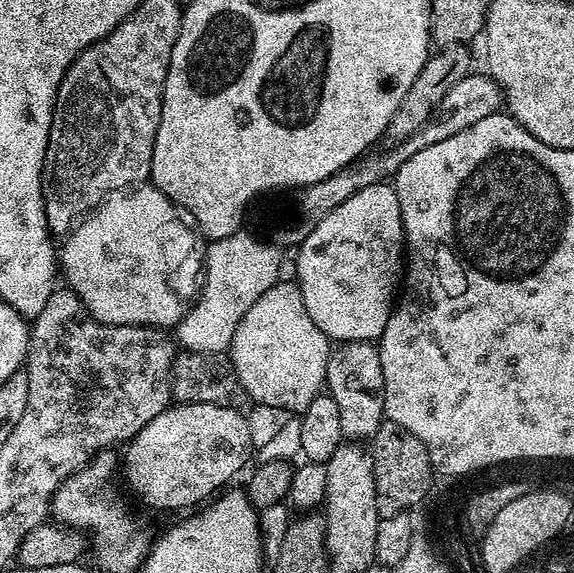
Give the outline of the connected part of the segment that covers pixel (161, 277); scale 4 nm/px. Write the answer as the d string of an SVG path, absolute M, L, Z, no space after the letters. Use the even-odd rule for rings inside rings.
M152 184L110 198L86 214L64 239L65 247L59 250L64 285L79 296L91 317L103 324L178 327L187 310L171 292L170 285L179 282L168 279L193 280L195 270L204 267L202 239L191 226L185 226L179 207ZM100 278L101 286L89 286Z

